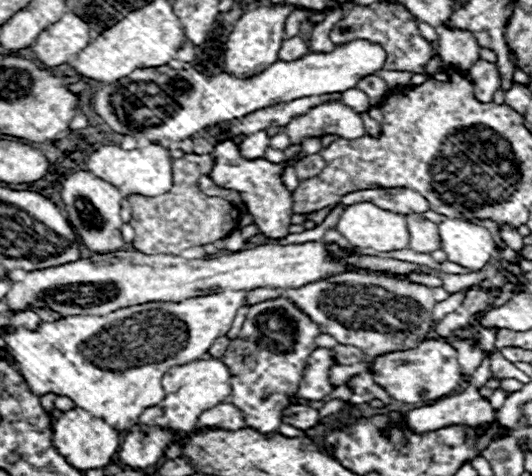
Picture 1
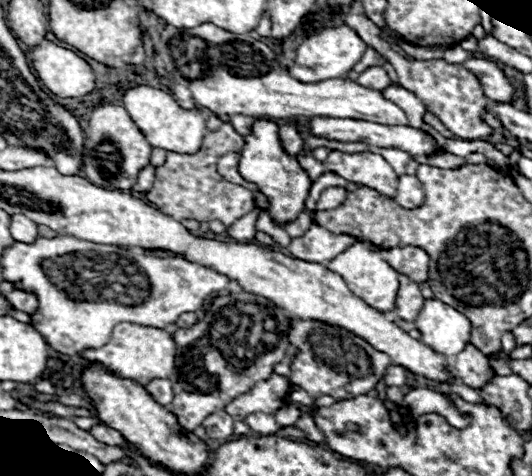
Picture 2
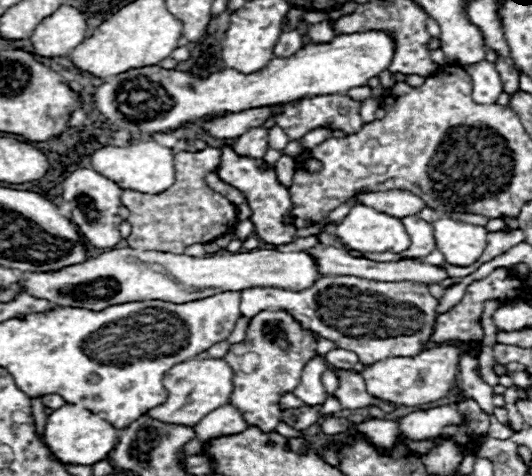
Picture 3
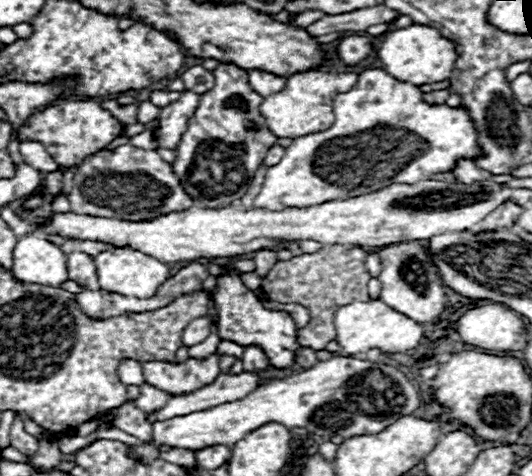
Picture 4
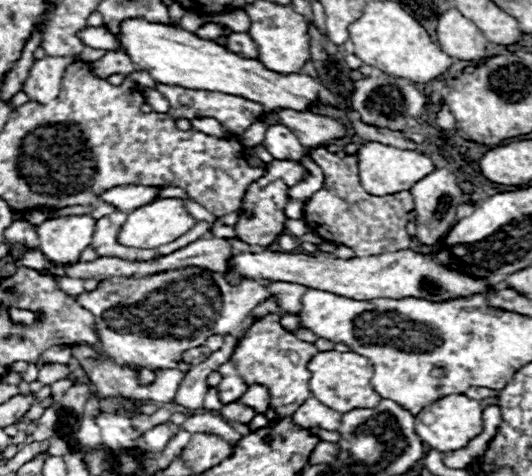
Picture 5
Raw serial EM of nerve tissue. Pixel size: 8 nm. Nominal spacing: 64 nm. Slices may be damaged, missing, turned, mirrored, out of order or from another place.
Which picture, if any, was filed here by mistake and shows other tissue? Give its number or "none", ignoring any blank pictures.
none

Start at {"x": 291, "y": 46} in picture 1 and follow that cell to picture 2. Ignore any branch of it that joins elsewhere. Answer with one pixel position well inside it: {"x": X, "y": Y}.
{"x": 376, "y": 79}

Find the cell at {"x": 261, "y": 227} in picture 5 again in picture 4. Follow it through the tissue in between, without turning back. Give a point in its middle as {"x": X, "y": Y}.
{"x": 240, "y": 316}

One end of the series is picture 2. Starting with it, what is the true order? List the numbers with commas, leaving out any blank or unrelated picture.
2, 4, 1, 3, 5

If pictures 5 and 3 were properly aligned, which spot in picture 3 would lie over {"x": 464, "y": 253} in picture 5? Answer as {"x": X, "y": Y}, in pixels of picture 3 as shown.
{"x": 66, "y": 251}

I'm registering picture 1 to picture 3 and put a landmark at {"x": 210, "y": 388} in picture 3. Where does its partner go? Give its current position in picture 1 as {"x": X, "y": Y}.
{"x": 206, "y": 387}

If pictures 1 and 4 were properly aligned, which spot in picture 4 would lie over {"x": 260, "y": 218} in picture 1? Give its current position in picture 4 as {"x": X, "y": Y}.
{"x": 242, "y": 282}

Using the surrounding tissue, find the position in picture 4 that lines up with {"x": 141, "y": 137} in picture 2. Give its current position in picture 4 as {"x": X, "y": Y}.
{"x": 392, "y": 300}

